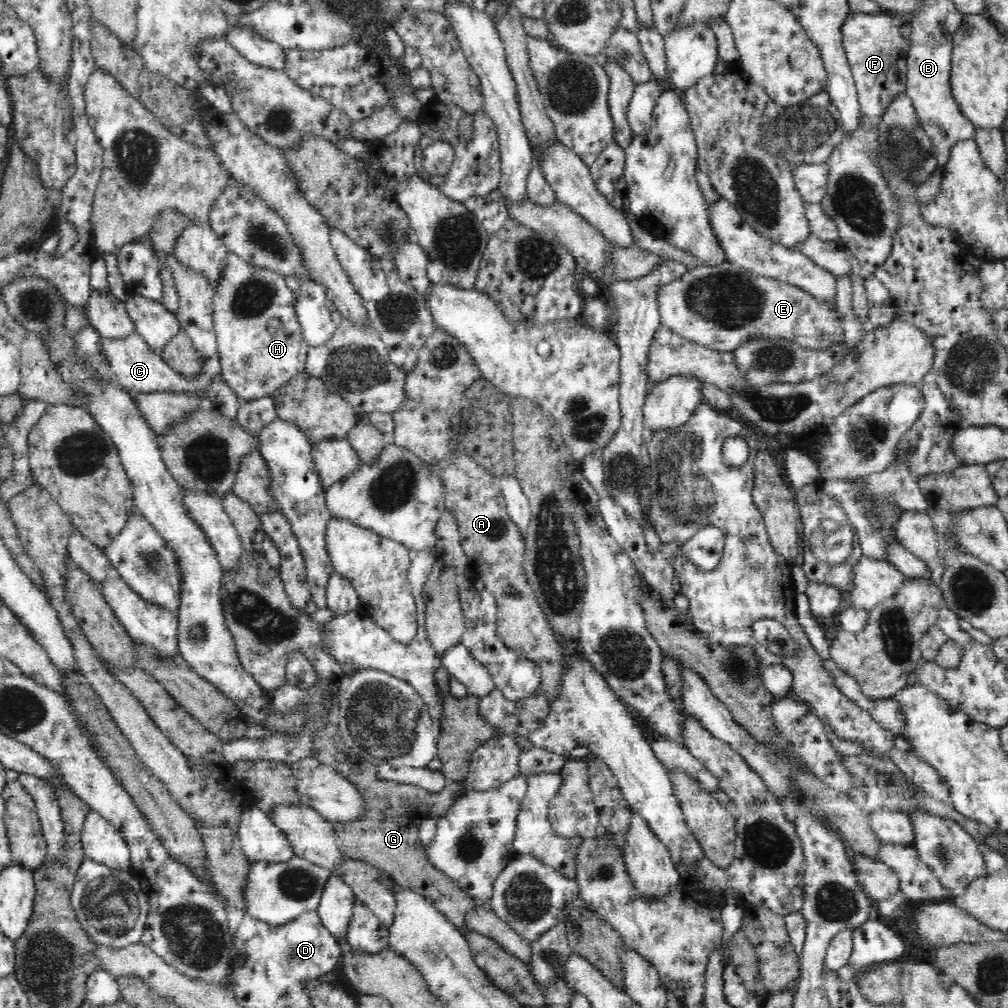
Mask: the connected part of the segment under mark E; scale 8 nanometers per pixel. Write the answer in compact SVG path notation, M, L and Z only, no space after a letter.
M730 261L718 266L700 265L688 269L670 284L658 288L658 310L661 324L674 334L718 352L734 352L742 343L762 335L794 341L814 350L827 349L832 343L843 342L841 320L835 304L828 304L827 300L816 300L797 286L758 276Z

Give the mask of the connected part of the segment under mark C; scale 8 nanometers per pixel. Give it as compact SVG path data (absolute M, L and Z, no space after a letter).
M136 331L130 333L126 338L110 340L109 338L100 338L100 347L102 355L106 357L110 369L116 377L119 384L130 393L150 394L158 392L168 393L190 393L198 395L200 399L205 400L205 405L209 407L212 403L208 401L209 391L214 378L221 375L220 358L218 353L210 356L210 359L204 364L202 372L196 378L186 378L175 372L159 355L150 349L150 345Z

